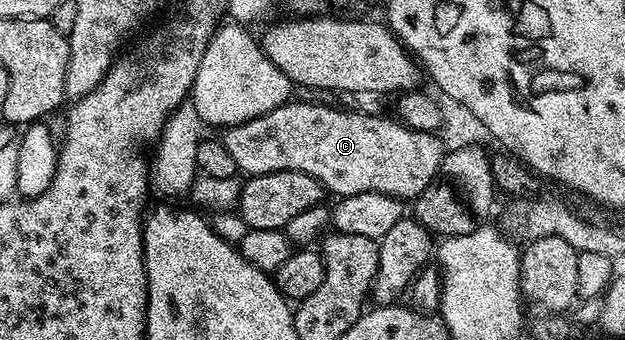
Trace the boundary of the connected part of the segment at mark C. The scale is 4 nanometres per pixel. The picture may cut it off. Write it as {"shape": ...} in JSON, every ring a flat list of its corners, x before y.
{"shape":[[295,103,282,104,279,108,269,110,269,114,233,126,222,133,225,150,233,154,233,162,237,162,240,173,252,177,275,171,301,171,323,184,328,193,336,192,334,195,339,198,376,192,395,196,404,202,414,201,440,175,445,147,434,132,406,128,395,118,386,120,383,116,346,112,343,108,330,108,327,104]]}

